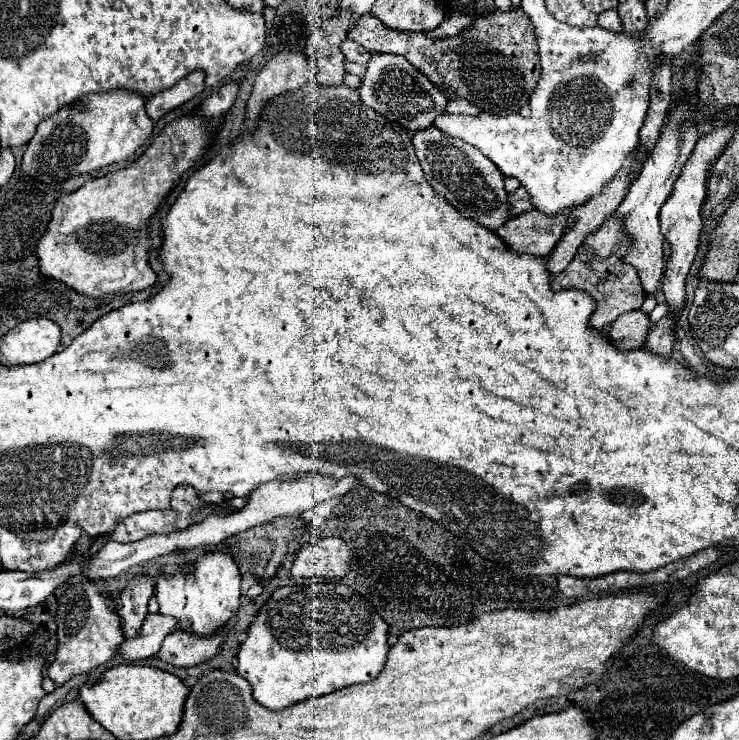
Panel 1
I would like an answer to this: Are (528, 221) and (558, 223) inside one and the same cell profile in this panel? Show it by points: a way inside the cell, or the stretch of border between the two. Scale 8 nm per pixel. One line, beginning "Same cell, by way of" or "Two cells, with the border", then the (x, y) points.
Same cell, by way of (543, 222)

